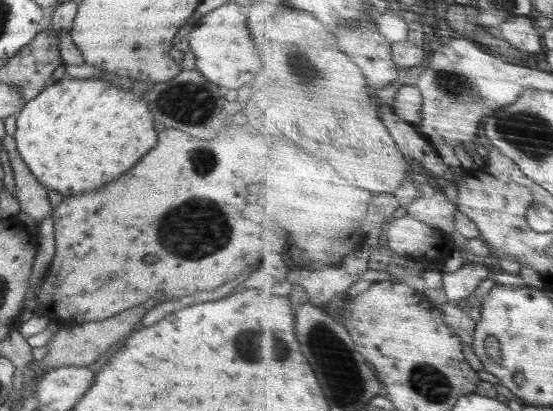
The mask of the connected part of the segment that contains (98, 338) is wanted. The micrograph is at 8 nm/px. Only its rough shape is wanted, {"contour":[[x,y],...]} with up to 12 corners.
{"contour":[[132,308],[60,328],[41,366],[90,366],[132,330]]}

